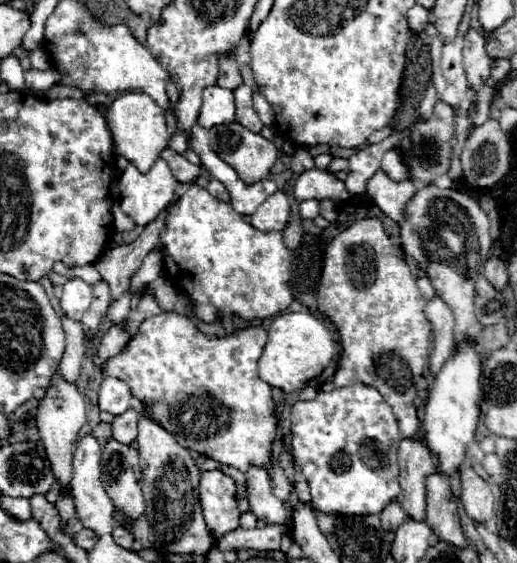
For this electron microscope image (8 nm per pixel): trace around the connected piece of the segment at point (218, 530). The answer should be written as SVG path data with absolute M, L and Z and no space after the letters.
M219 469L205 471L199 483L199 499L205 515L205 523L213 537L223 537L225 533L239 527L237 509L237 487L231 477L223 475Z

